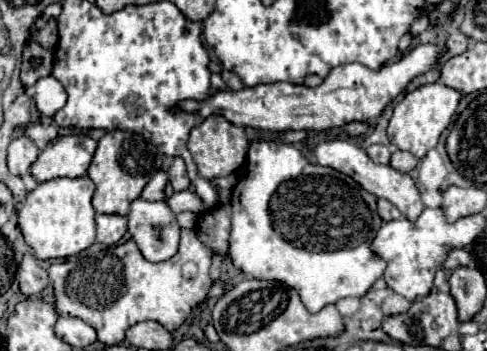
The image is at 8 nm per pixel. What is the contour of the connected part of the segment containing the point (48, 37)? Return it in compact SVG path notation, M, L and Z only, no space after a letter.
M55 19L47 21L45 29L37 31L33 39L35 39L35 41L39 41L43 47L49 47L49 45L51 45L51 47L55 47L55 43L57 43L57 21L55 21Z

